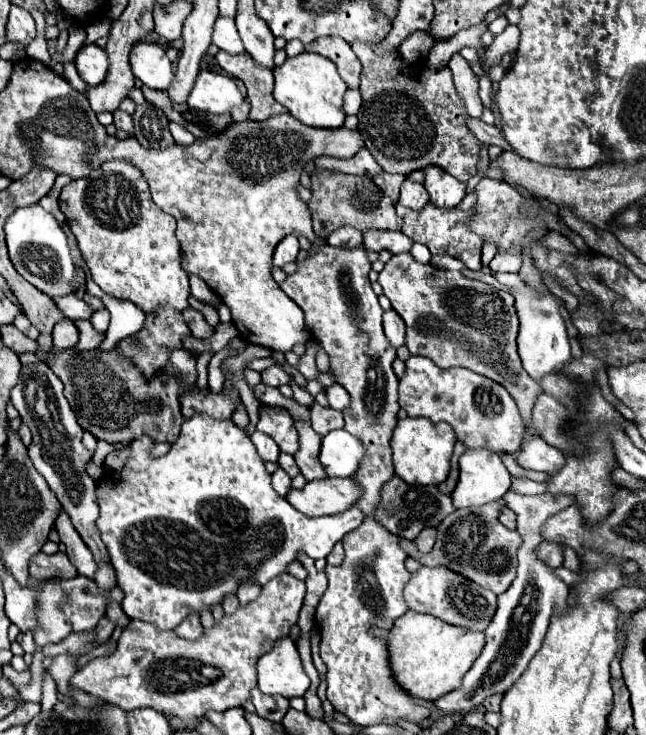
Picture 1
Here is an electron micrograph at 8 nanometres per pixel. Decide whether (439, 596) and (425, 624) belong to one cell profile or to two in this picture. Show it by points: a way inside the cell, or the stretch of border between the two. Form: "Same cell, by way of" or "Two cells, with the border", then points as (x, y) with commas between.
Two cells, with the border (408, 610), (431, 615), (431, 617), (443, 621), (443, 623), (448, 623), (467, 631), (484, 632)

